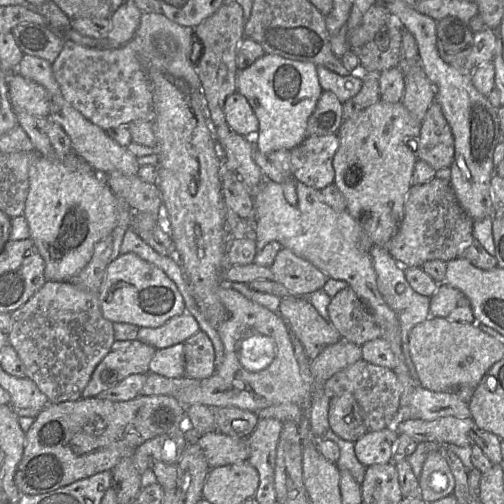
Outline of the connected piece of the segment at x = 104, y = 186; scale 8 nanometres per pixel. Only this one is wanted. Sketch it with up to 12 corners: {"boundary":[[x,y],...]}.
{"boundary":[[38,155],[23,215],[46,281],[65,282],[117,224],[94,170]]}

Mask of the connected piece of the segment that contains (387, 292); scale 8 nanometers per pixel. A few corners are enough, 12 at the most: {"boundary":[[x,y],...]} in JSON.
{"boundary":[[386,247],[370,255],[377,288],[399,320],[404,361],[414,383],[409,353],[414,326],[430,317],[431,297],[412,289],[404,267]]}

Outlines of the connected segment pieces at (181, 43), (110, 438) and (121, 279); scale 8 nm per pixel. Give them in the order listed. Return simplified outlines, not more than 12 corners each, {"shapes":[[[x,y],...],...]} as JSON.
{"shapes":[[[144,12],[122,47],[64,40],[52,72],[104,131],[152,121],[152,74],[193,90],[192,27]],[[170,395],[49,403],[14,481],[39,495],[186,423]],[[132,252],[107,266],[106,319],[160,327],[186,312],[176,284]]]}

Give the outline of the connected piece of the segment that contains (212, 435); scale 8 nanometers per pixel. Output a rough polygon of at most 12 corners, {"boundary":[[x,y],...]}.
{"boundary":[[197,435],[210,468],[247,461],[245,438]]}

